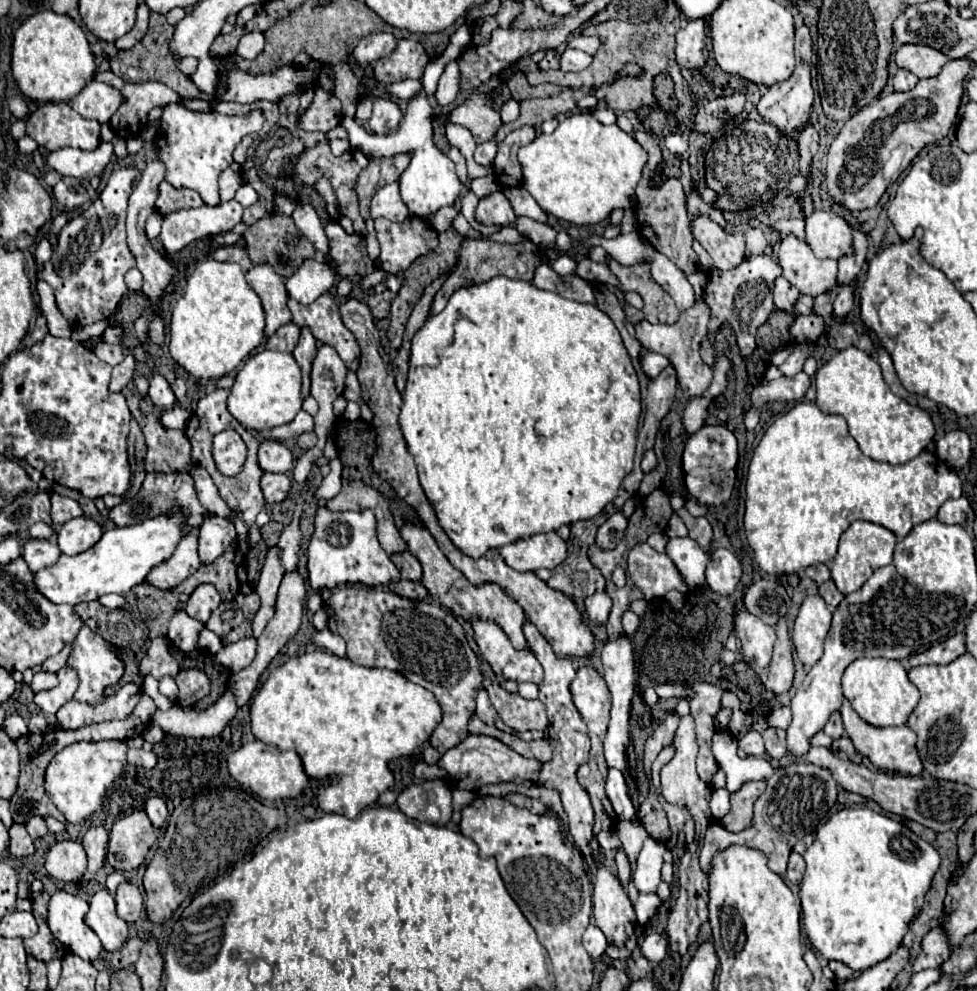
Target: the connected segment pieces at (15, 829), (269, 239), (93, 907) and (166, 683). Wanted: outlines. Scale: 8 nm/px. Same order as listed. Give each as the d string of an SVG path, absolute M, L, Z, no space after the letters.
M12 825L10 827L10 845L8 851L12 857L26 857L34 853L34 843L28 835L28 831L24 829L24 825Z
M268 215L268 217L256 221L256 223L244 233L244 239L246 239L248 257L252 259L254 265L266 263L266 265L278 267L278 265L276 265L276 253L286 253L286 255L292 259L292 265L290 265L290 267L282 267L282 275L290 275L290 273L296 271L296 269L302 265L302 261L306 261L306 259L316 259L316 261L320 261L320 263L326 263L326 255L320 253L318 249L314 249L314 245L296 229L292 217Z
M102 889L88 897L90 911L86 913L86 925L100 937L106 951L120 949L128 939L128 923L116 915L114 897Z
M164 677L160 679L160 693L164 693L172 703L176 703L176 697L178 697L178 687L174 683L174 679L170 677Z

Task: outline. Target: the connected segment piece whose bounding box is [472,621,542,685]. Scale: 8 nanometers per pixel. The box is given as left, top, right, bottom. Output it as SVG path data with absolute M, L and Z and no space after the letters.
M474 621L472 629L480 655L496 675L516 683L542 683L542 665L538 659L528 649L516 651L506 633L494 621Z

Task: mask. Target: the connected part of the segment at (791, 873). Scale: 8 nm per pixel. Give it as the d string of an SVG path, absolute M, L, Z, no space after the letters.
M790 853L790 859L788 859L788 871L786 871L786 877L798 885L804 877L804 869L806 869L806 863L804 863L804 857L798 855L798 853Z

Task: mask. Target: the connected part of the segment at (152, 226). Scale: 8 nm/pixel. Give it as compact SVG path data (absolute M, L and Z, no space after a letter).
M152 211L152 215L146 221L146 237L150 241L160 235L160 225L162 225L162 215L158 211Z

